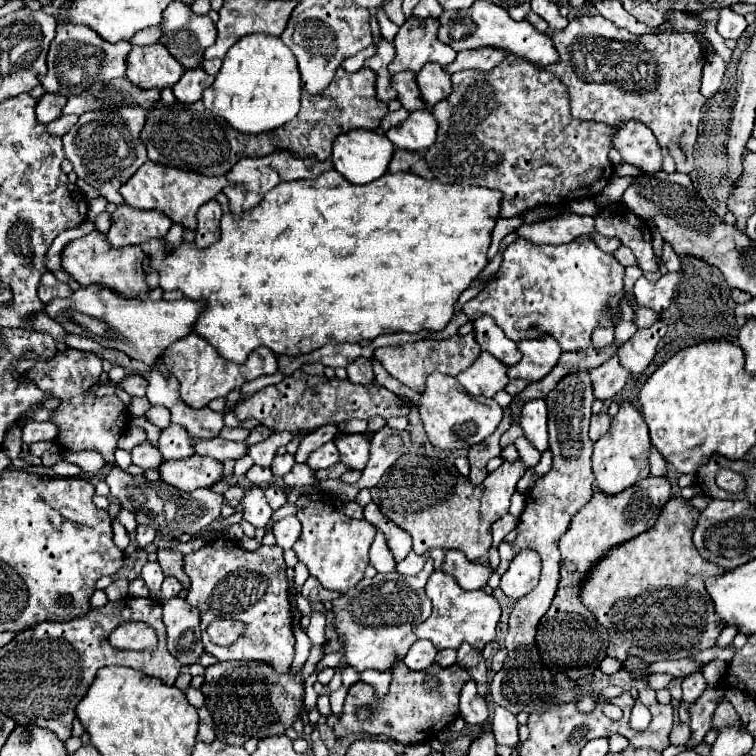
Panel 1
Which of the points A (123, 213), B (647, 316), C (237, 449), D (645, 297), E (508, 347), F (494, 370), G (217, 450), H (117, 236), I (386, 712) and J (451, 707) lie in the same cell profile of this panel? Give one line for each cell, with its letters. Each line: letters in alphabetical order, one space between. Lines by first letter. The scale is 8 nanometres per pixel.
A H
B
C G
D
E
F
I J

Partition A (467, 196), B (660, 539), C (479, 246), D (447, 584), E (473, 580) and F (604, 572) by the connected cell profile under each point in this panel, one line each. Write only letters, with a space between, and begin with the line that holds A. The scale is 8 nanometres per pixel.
A C
B F
D
E

